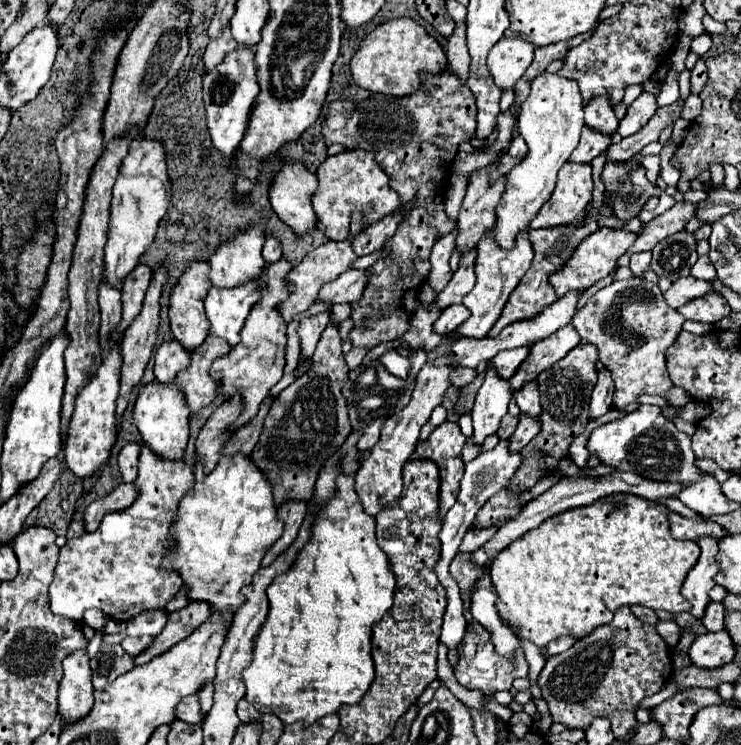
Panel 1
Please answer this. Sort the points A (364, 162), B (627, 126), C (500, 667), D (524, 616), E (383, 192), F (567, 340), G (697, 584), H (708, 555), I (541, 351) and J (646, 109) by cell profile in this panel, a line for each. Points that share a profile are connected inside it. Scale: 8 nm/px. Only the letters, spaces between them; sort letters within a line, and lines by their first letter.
A E
B J
C
D
F I
G H

